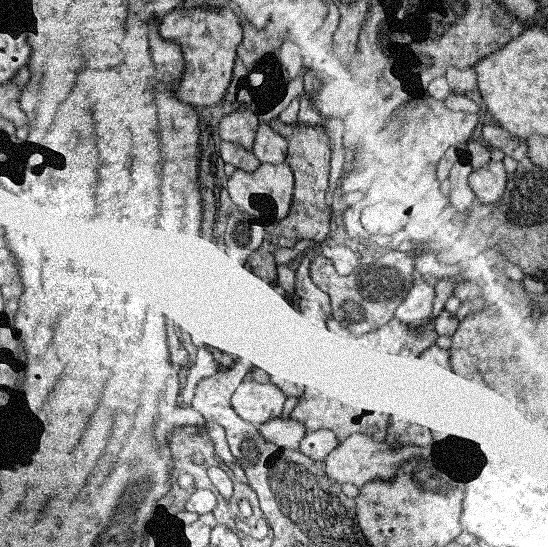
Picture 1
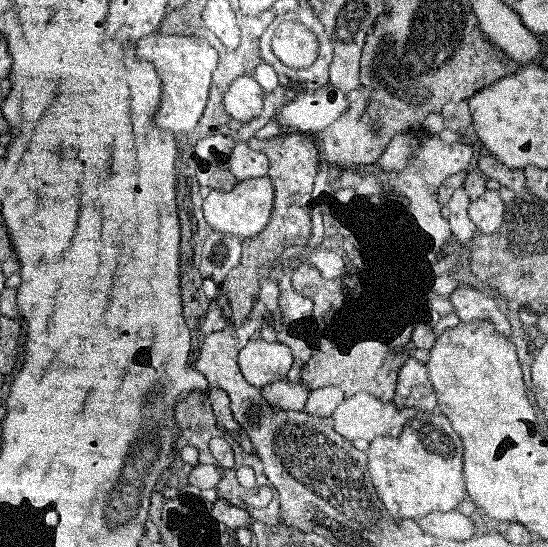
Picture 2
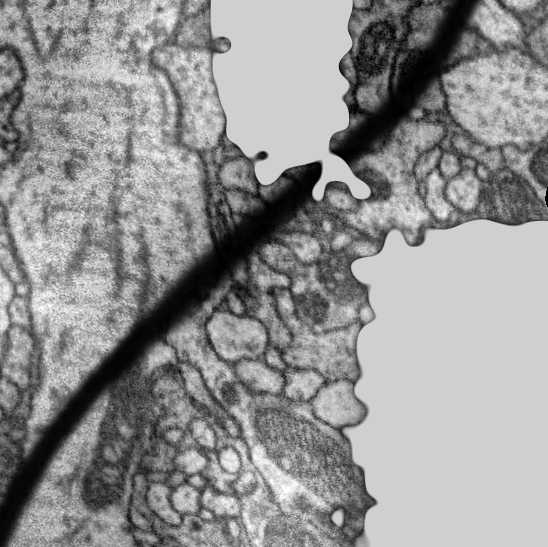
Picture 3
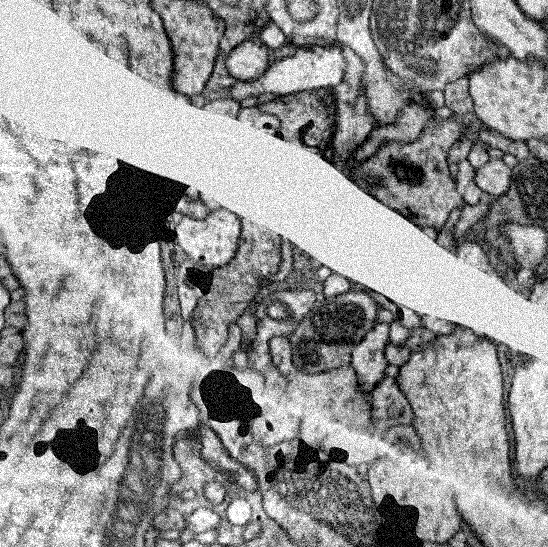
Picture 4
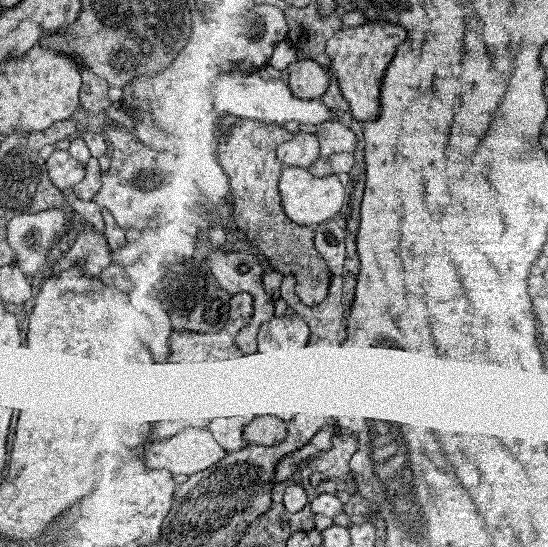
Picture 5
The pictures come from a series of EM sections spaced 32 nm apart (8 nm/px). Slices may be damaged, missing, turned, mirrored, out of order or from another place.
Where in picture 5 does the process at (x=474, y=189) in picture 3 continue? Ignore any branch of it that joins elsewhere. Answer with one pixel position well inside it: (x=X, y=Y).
(x=65, y=172)

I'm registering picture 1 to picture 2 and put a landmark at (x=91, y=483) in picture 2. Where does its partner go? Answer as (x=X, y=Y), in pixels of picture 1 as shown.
(x=80, y=530)

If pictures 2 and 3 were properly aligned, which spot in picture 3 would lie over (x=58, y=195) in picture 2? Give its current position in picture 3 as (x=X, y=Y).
(x=66, y=202)

